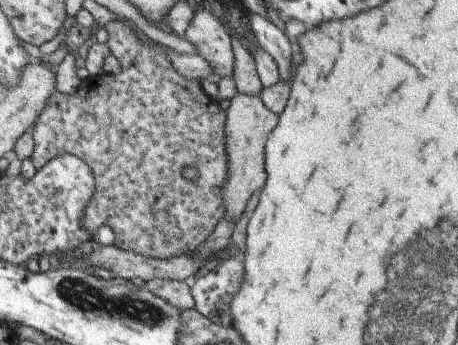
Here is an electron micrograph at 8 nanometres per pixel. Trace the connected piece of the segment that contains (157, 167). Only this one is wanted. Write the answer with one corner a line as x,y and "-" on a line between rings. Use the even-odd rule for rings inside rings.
111,20
103,28
107,32
105,46
109,48
111,55
119,62
120,71
116,74
102,73
98,76
88,76
86,79
81,79
81,83
75,93
60,94
55,90
49,96
45,108
43,108
43,111
32,125
31,135
34,146
30,156
31,163
35,170
40,170
49,160
65,153
79,158
79,160
89,166
94,176
95,190
93,190
93,196
89,198
89,202
85,204
85,209
83,210
84,218
81,218
81,226
89,232
90,237
96,234
99,227
108,226
115,235
113,245
123,251
131,251
142,257
163,260
175,258
180,254
185,256
189,252
195,252
204,244
205,238
209,237
209,234
213,231
213,226
219,222
219,218
225,212
223,198
221,198
223,196
221,188
223,188
223,182
225,182
225,177
227,176
227,154
225,152
224,136
226,111
221,110
218,102
203,92
199,80
185,80
181,74
177,74
177,70
173,70
173,66
171,66
171,62
167,58
165,46
157,45
152,41
151,44
143,44
141,42
142,36
140,35
137,38
135,32
131,32
131,28
125,22
121,22
121,20
-
185,167
193,167
197,170
196,180
190,181
182,177
182,169

